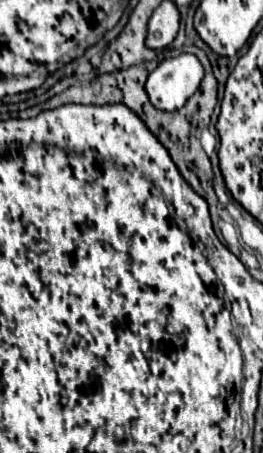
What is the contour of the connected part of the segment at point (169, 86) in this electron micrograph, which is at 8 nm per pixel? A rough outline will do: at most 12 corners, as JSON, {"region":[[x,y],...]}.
{"region":[[190,53],[148,75],[156,109],[176,111],[196,93],[204,69]]}

